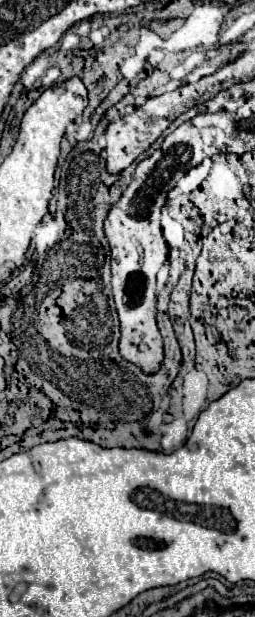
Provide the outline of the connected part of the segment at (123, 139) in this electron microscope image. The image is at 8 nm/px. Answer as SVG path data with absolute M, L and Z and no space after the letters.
M184 85L184 87L176 89L176 91L164 93L164 95L156 97L156 99L146 101L132 115L126 115L120 121L110 123L108 129L106 129L106 153L108 153L106 169L108 169L108 173L124 171L126 167L130 167L166 131L166 127L176 117L180 117L182 113L186 113L190 107L196 105L196 95L198 95L198 87L196 85Z

